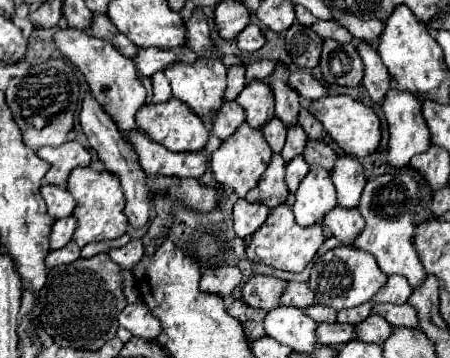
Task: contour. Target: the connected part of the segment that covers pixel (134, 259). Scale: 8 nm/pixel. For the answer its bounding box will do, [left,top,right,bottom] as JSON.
[109,240,143,270]

